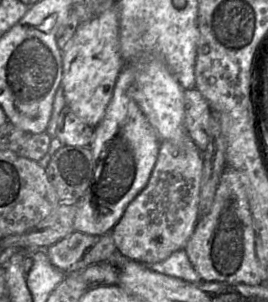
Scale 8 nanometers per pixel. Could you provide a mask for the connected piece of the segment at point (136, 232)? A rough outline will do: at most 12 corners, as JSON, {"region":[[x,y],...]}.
{"region":[[161,141],[147,185],[111,230],[150,265],[198,222],[202,151]]}

